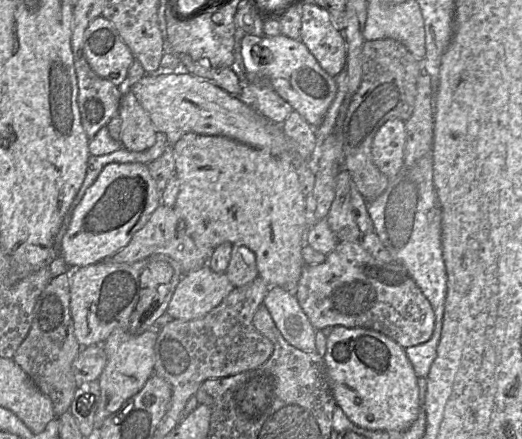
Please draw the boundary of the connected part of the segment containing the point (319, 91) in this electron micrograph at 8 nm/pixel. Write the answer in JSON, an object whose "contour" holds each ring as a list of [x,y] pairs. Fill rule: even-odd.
{"contour":[[[282,34],[261,37],[245,35],[241,40],[241,55],[247,75],[268,77],[276,93],[311,127],[321,125],[336,96],[337,84],[300,39],[291,39]]]}

